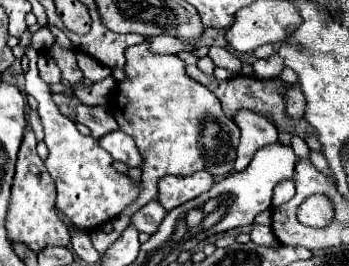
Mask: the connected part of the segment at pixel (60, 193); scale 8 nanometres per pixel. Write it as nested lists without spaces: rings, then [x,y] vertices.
[[[27,48],[29,71],[25,73],[25,93],[33,95],[39,101],[39,119],[45,131],[45,145],[49,157],[45,167],[57,185],[57,203],[55,207],[77,227],[87,231],[101,229],[103,223],[115,219],[127,205],[131,205],[139,195],[139,183],[133,183],[127,175],[113,171],[113,157],[93,139],[77,131],[75,123],[61,115],[57,105],[51,99],[49,85],[43,83],[37,71],[38,52]]]

